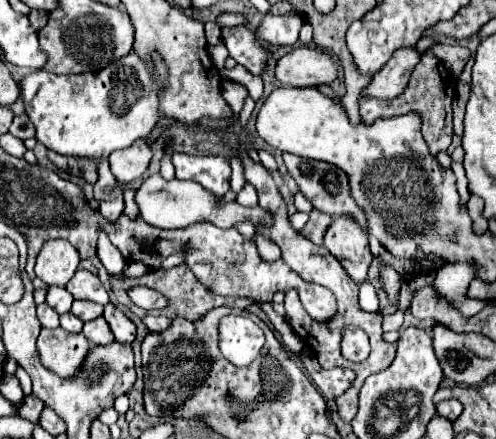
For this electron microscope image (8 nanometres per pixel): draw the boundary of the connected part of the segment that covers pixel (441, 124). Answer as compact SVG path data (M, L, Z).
M425 54L421 58L421 62L415 66L411 80L405 88L405 92L393 100L373 100L373 98L365 98L361 100L361 120L365 124L373 124L377 118L389 118L389 116L399 116L399 114L409 114L409 112L417 112L421 116L421 132L423 138L431 150L431 154L435 156L441 150L447 150L451 144L451 136L453 136L453 124L451 124L451 104L453 104L453 96L455 96L455 80L453 76L445 70L443 62L433 56L433 54Z

